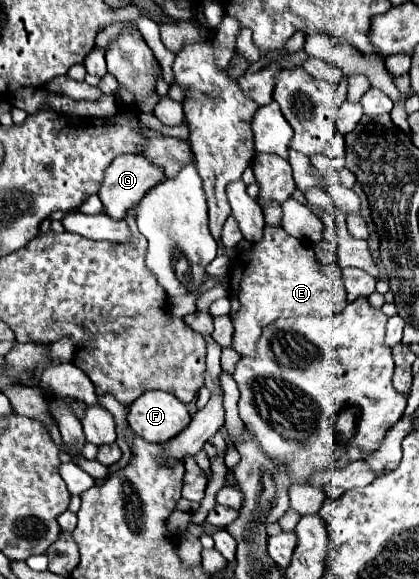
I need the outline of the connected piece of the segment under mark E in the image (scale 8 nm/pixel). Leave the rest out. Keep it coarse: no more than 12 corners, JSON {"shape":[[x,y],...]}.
{"shape":[[267,226],[233,260],[231,348],[347,306],[341,268]]}

